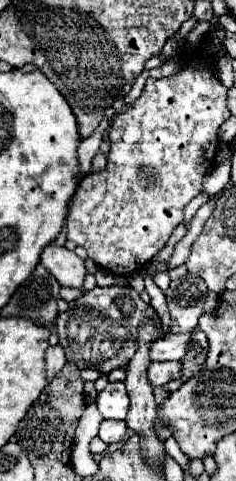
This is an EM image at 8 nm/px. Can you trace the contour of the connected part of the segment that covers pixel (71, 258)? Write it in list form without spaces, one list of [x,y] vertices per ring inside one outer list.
[[[49,244],[41,254],[41,264],[59,280],[61,286],[77,290],[83,288],[87,270],[83,260],[75,252]]]

